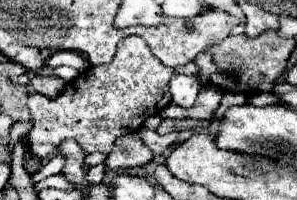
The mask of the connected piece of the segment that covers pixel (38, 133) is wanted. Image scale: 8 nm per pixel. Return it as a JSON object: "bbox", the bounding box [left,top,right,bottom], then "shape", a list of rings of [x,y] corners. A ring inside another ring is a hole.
{"bbox":[28,34,196,158],"shape":[[[138,34],[126,36],[120,40],[112,62],[90,66],[76,80],[68,82],[56,98],[46,98],[42,94],[32,94],[28,98],[32,114],[32,130],[28,132],[30,156],[48,158],[68,138],[74,138],[86,154],[110,154],[118,136],[138,132],[148,116],[170,104],[168,82],[174,73],[194,76],[196,64],[192,61],[177,68],[166,68]]]}

